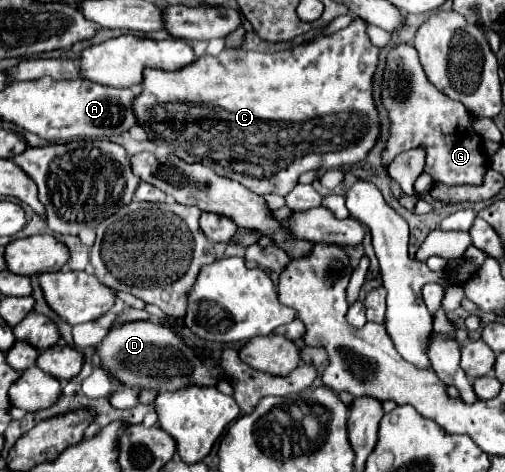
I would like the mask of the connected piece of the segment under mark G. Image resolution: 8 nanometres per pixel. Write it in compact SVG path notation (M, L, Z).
M397 43L389 49L381 75L381 103L389 115L389 139L381 151L383 165L389 165L401 151L423 147L425 173L429 173L433 181L445 185L483 183L489 159L481 149L481 135L471 127L471 113L429 83L413 45Z

